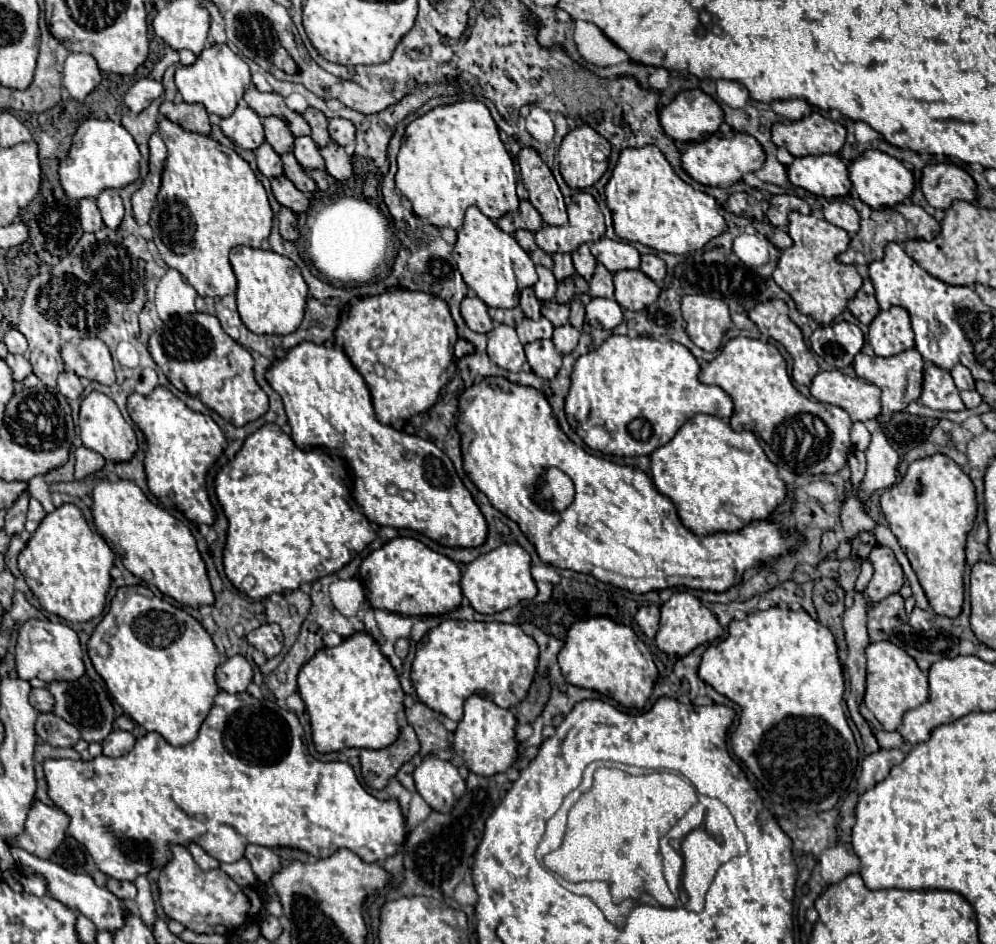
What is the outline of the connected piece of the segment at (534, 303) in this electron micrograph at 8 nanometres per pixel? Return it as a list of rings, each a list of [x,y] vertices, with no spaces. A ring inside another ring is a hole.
[[[530,287],[520,293],[520,307],[528,319],[540,319],[540,301]]]

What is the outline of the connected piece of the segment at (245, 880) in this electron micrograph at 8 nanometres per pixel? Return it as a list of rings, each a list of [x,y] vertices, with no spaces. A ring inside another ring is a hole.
[[[242,857],[236,863],[220,863],[220,869],[228,877],[232,877],[238,885],[250,885],[250,887],[256,885],[256,875],[254,875],[254,871],[250,867],[250,861],[246,857]]]

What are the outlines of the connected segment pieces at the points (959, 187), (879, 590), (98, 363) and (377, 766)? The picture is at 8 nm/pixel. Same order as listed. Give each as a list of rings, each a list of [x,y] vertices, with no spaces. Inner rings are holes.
[[[946,163],[926,165],[922,169],[920,187],[926,201],[934,209],[948,209],[956,199],[976,203],[974,179],[956,165],[946,165]]]
[[[876,545],[870,553],[870,561],[874,565],[874,577],[868,583],[864,595],[870,599],[872,605],[878,605],[884,597],[898,593],[904,583],[902,567],[898,565],[892,549],[884,545]]]
[[[96,337],[82,339],[78,345],[70,341],[62,347],[60,355],[62,355],[66,367],[82,379],[92,379],[92,381],[98,381],[104,385],[112,385],[116,381],[110,351]]]
[[[410,725],[400,727],[398,739],[384,749],[370,751],[362,749],[360,751],[360,763],[362,763],[362,777],[366,785],[372,789],[382,789],[386,787],[388,779],[396,775],[396,771],[410,761],[420,749],[418,737]]]

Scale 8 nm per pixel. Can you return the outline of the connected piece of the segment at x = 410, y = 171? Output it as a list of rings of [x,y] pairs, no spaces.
[[[458,101],[454,105],[436,107],[406,127],[406,135],[398,153],[396,187],[412,203],[414,213],[430,221],[434,227],[460,229],[464,221],[464,211],[470,205],[476,205],[492,221],[518,209],[514,161],[500,141],[498,127],[488,107],[480,101]]]

